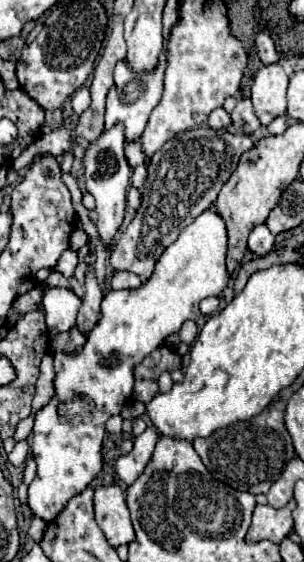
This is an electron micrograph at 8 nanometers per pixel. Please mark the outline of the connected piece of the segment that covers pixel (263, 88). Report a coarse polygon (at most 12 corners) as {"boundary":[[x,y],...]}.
{"boundary":[[278,62],[254,76],[252,104],[262,126],[286,112],[288,76]]}

